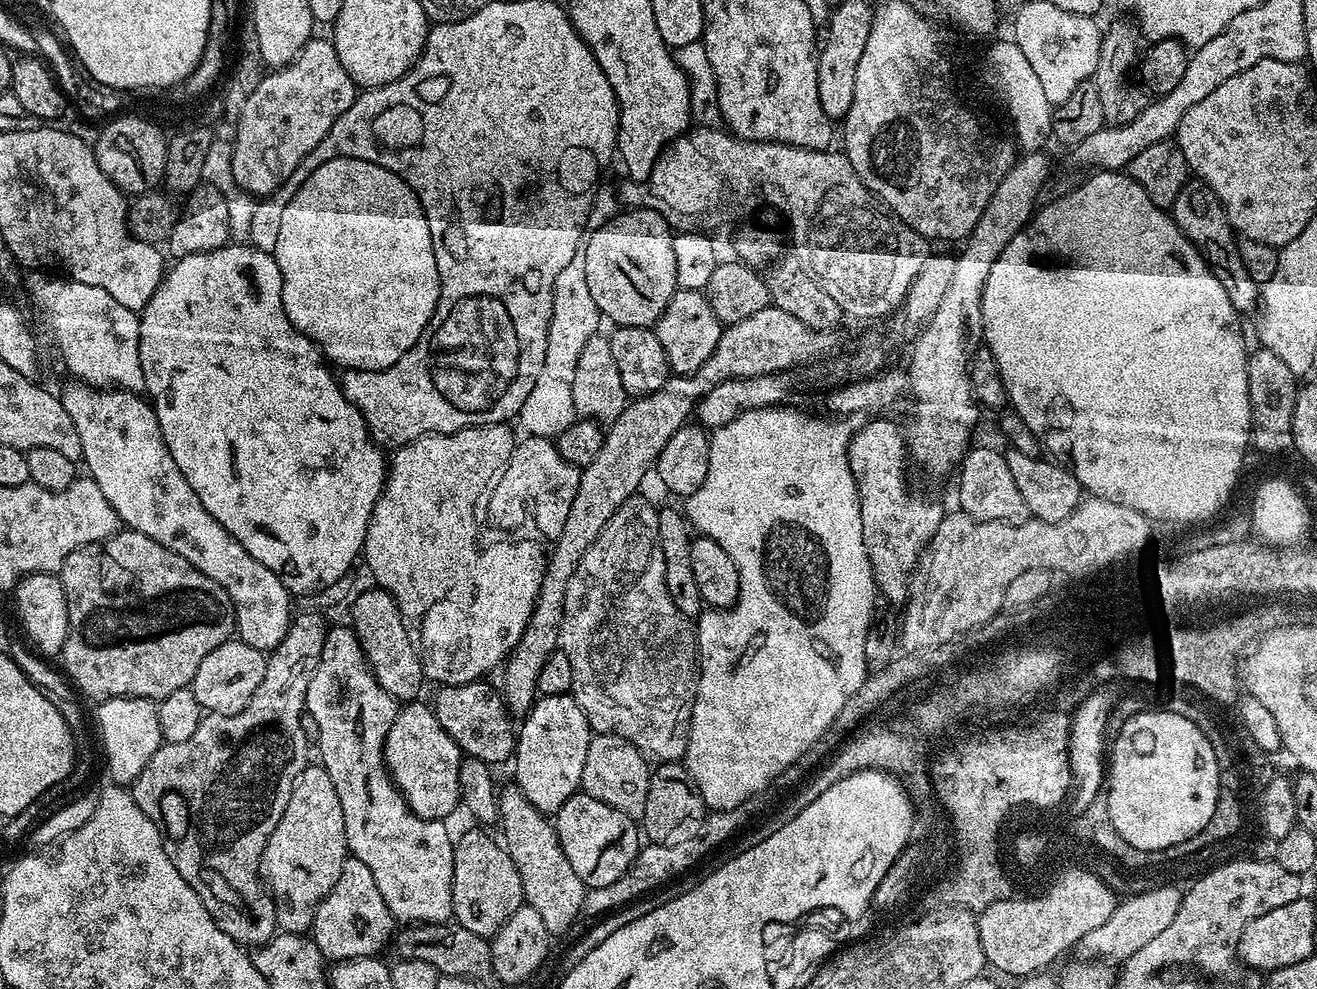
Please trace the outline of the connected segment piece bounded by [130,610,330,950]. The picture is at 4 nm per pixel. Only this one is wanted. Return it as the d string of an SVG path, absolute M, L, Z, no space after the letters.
M311 611L304 612L301 616L299 613L289 624L286 638L282 638L280 645L272 649L267 657L266 674L262 678L258 690L254 690L250 702L246 702L246 706L242 710L238 710L238 714L233 716L201 715L198 730L194 730L191 738L186 738L186 742L178 742L177 744L161 743L160 749L154 754L154 758L150 762L146 762L142 774L138 774L138 778L133 780L130 785L134 802L138 802L142 814L146 814L146 818L150 818L150 822L154 822L158 826L160 837L162 837L162 846L166 850L170 862L174 862L174 870L178 870L178 874L182 874L182 878L186 878L186 882L192 887L194 894L198 894L198 898L202 898L202 906L206 906L206 910L210 910L217 926L237 944L247 946L252 950L259 948L262 944L269 944L272 937L277 935L278 932L276 903L273 902L261 880L260 859L262 858L262 850L266 846L270 834L274 834L274 826L278 826L278 818L282 818L282 810L286 810L286 802L290 802L290 790L294 790L294 782L302 774L302 770L310 760L310 757L308 757L310 745L306 734L302 734L302 714L306 710L308 687L312 681L312 675L316 672L316 667L320 665L322 650L330 627L329 621L324 621L320 617L323 615L319 611Z

